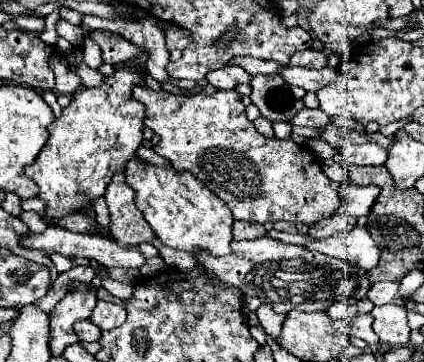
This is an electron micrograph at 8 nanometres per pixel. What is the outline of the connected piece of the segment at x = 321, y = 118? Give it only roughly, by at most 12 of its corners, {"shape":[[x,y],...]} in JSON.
{"shape":[[301,109],[293,125],[323,127],[329,117],[321,109]]}

